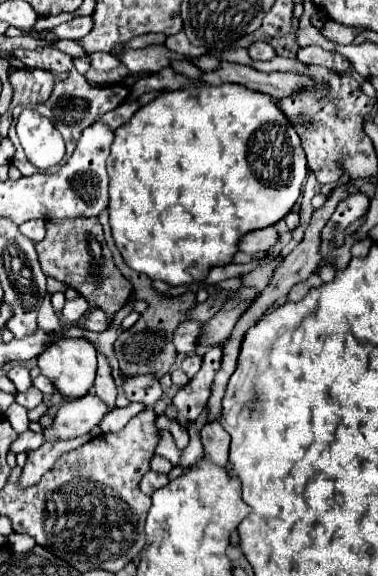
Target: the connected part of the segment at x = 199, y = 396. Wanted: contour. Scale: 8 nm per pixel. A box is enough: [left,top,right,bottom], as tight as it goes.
[171,346,221,426]

